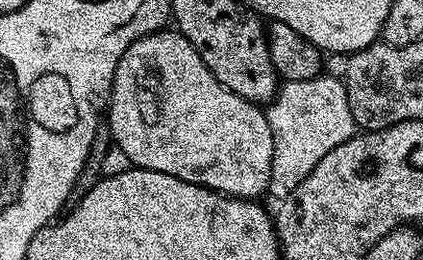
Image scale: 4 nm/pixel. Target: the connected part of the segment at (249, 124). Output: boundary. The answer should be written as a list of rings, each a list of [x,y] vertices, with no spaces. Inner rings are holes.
[[[160,29],[155,34],[149,34],[136,40],[126,49],[114,73],[114,86],[110,90],[108,99],[108,121],[113,145],[124,150],[131,167],[139,170],[151,170],[152,172],[168,172],[168,176],[188,180],[188,184],[203,186],[209,190],[215,190],[218,194],[229,194],[231,198],[258,200],[263,197],[261,194],[267,193],[270,185],[270,173],[272,172],[272,128],[266,119],[265,109],[261,105],[236,96],[236,92],[232,92],[224,84],[220,84],[220,80],[216,80],[216,76],[212,76],[208,64],[204,64],[200,52],[196,52],[194,45],[182,34],[179,34],[177,29]],[[162,86],[170,86],[170,90],[174,90],[174,94],[170,94],[170,90],[166,90],[166,94],[162,94]]]

